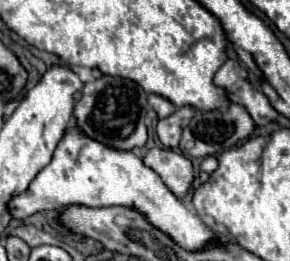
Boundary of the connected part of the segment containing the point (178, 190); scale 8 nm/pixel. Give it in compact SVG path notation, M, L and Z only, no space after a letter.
M151 148L143 156L143 162L145 166L155 170L163 178L165 186L177 198L185 196L185 192L189 190L193 182L193 168L191 168L191 162L183 154L165 150L165 148Z

